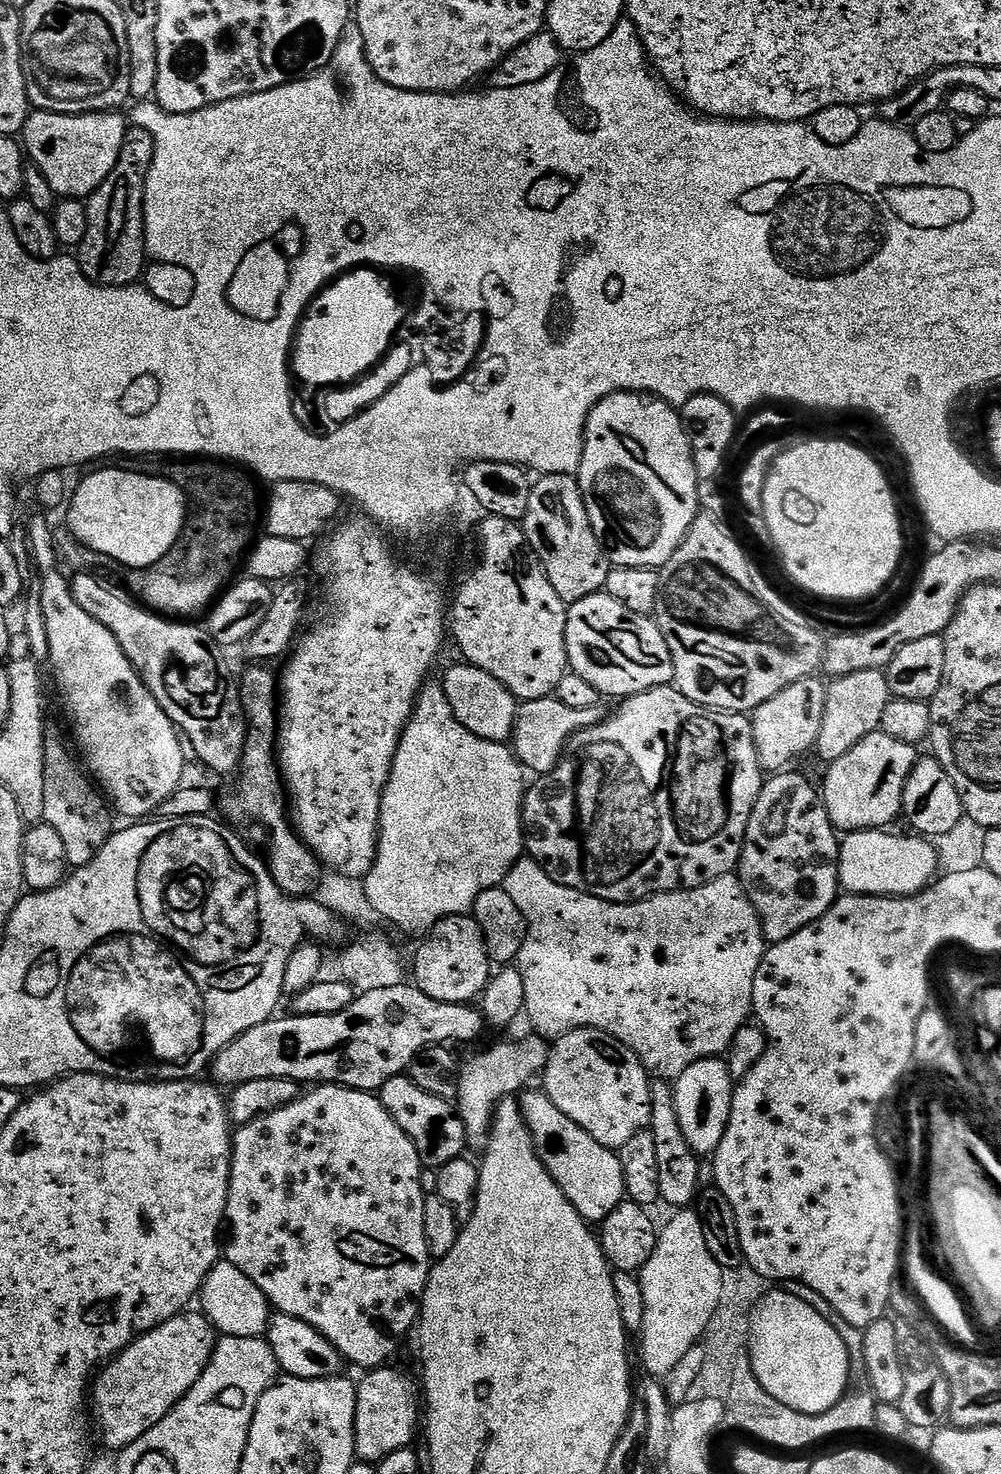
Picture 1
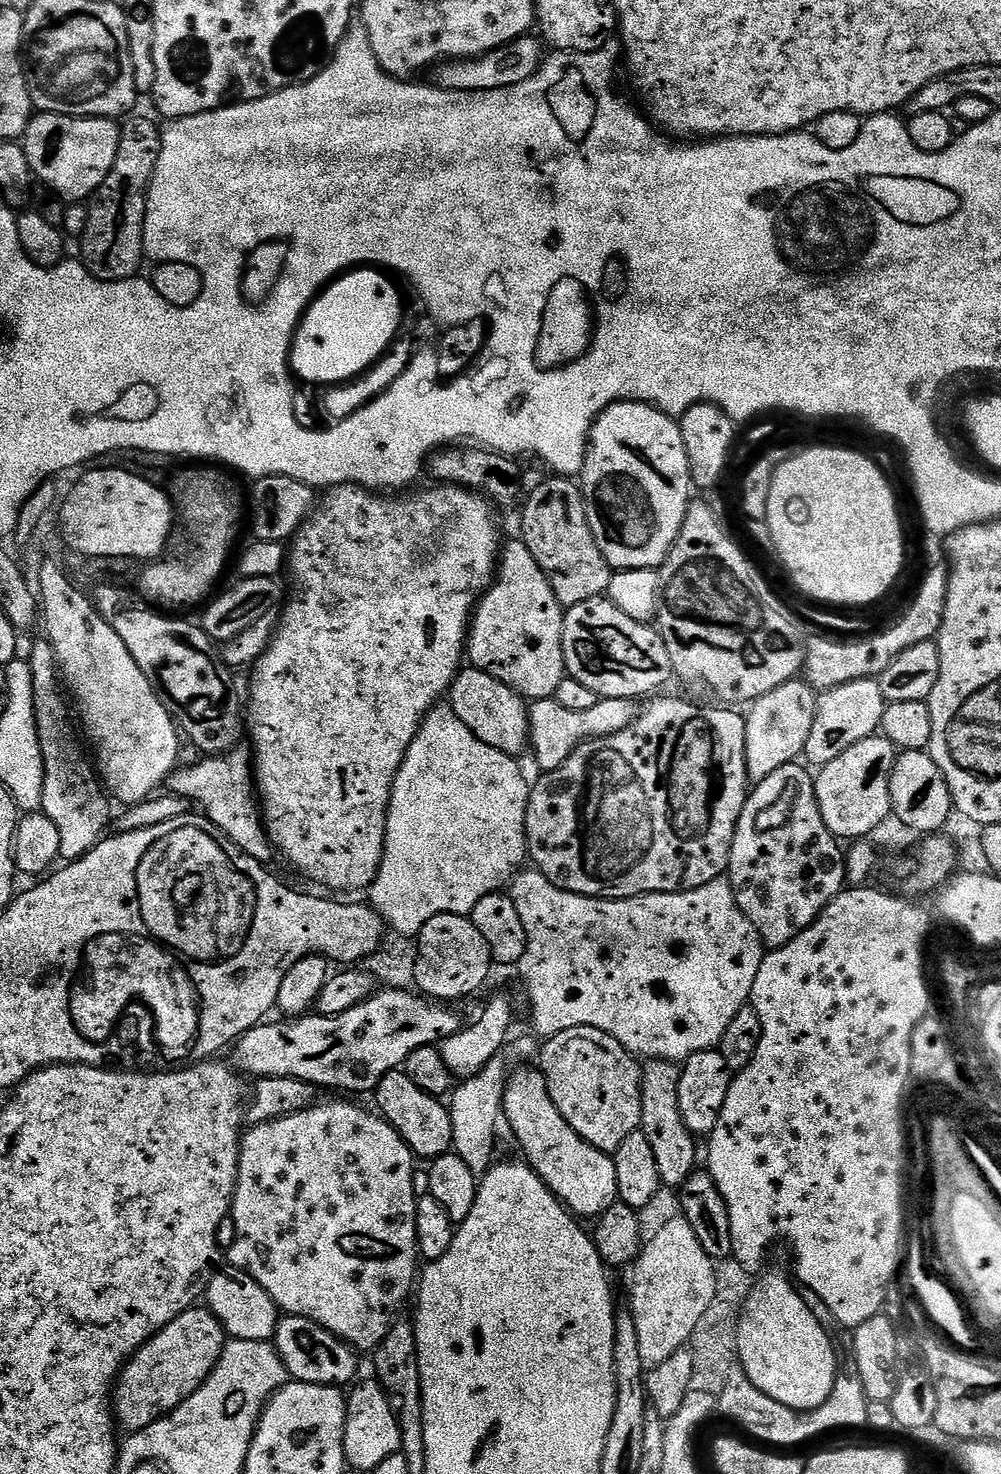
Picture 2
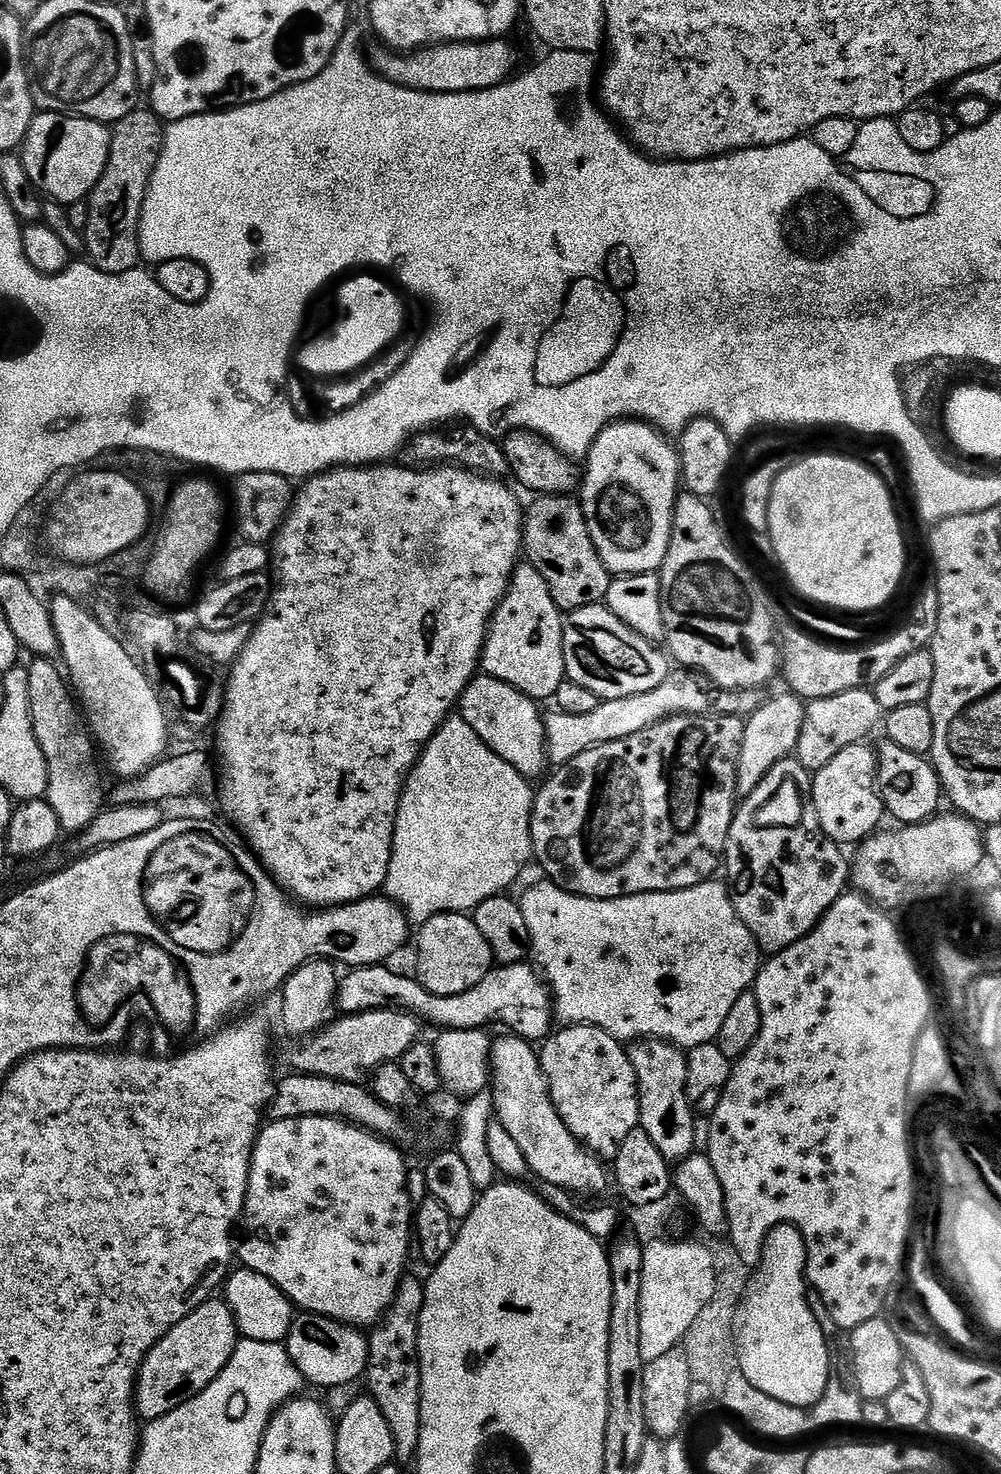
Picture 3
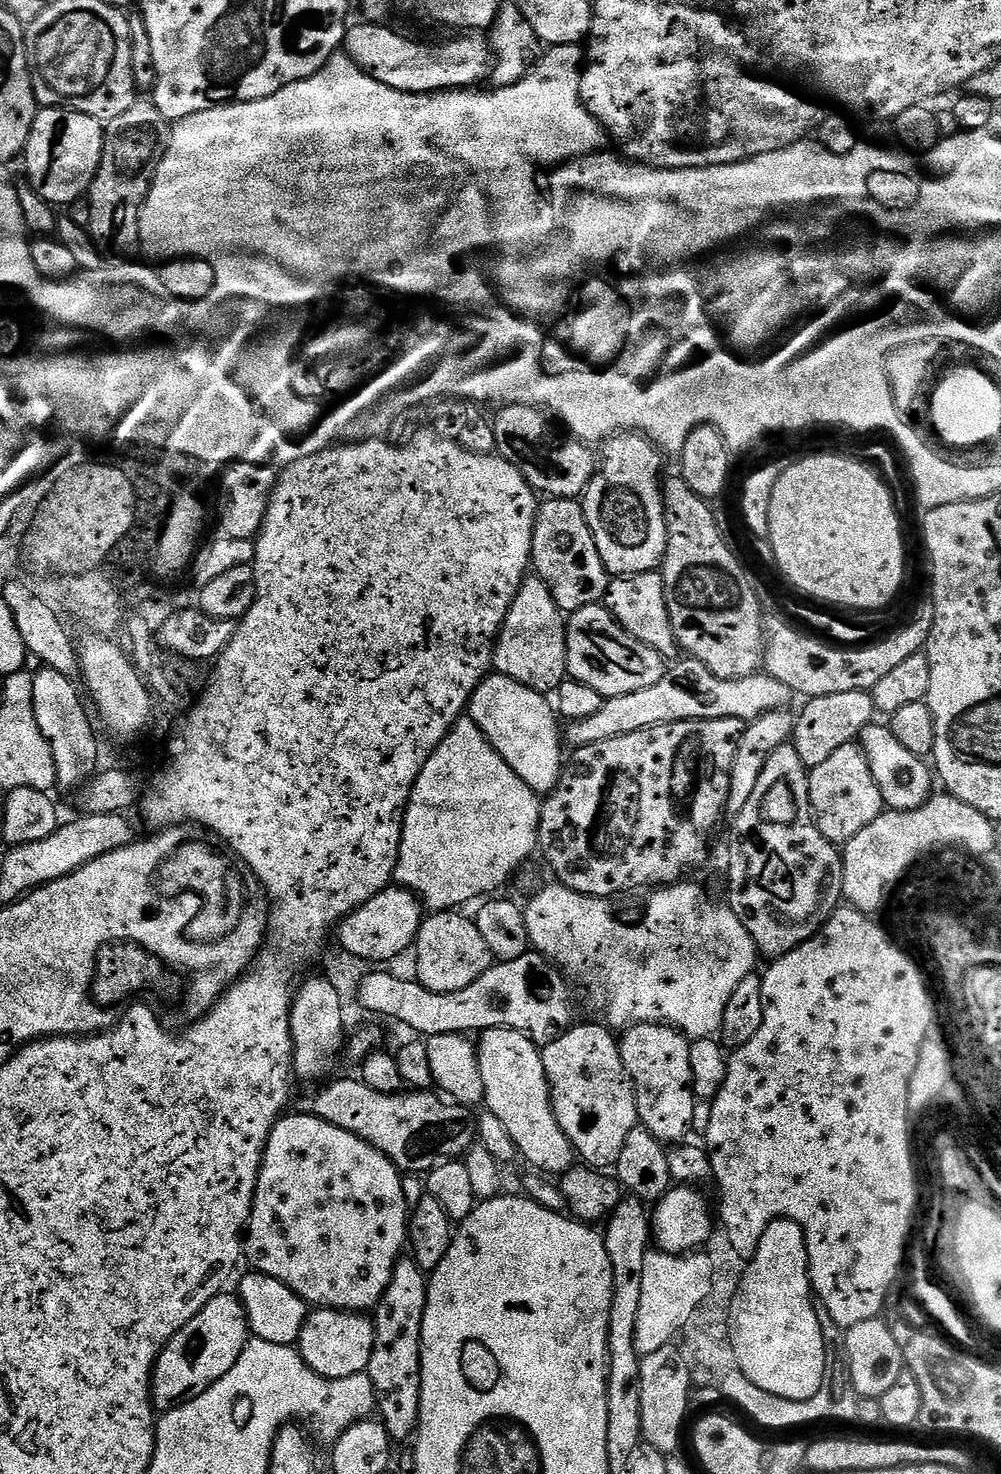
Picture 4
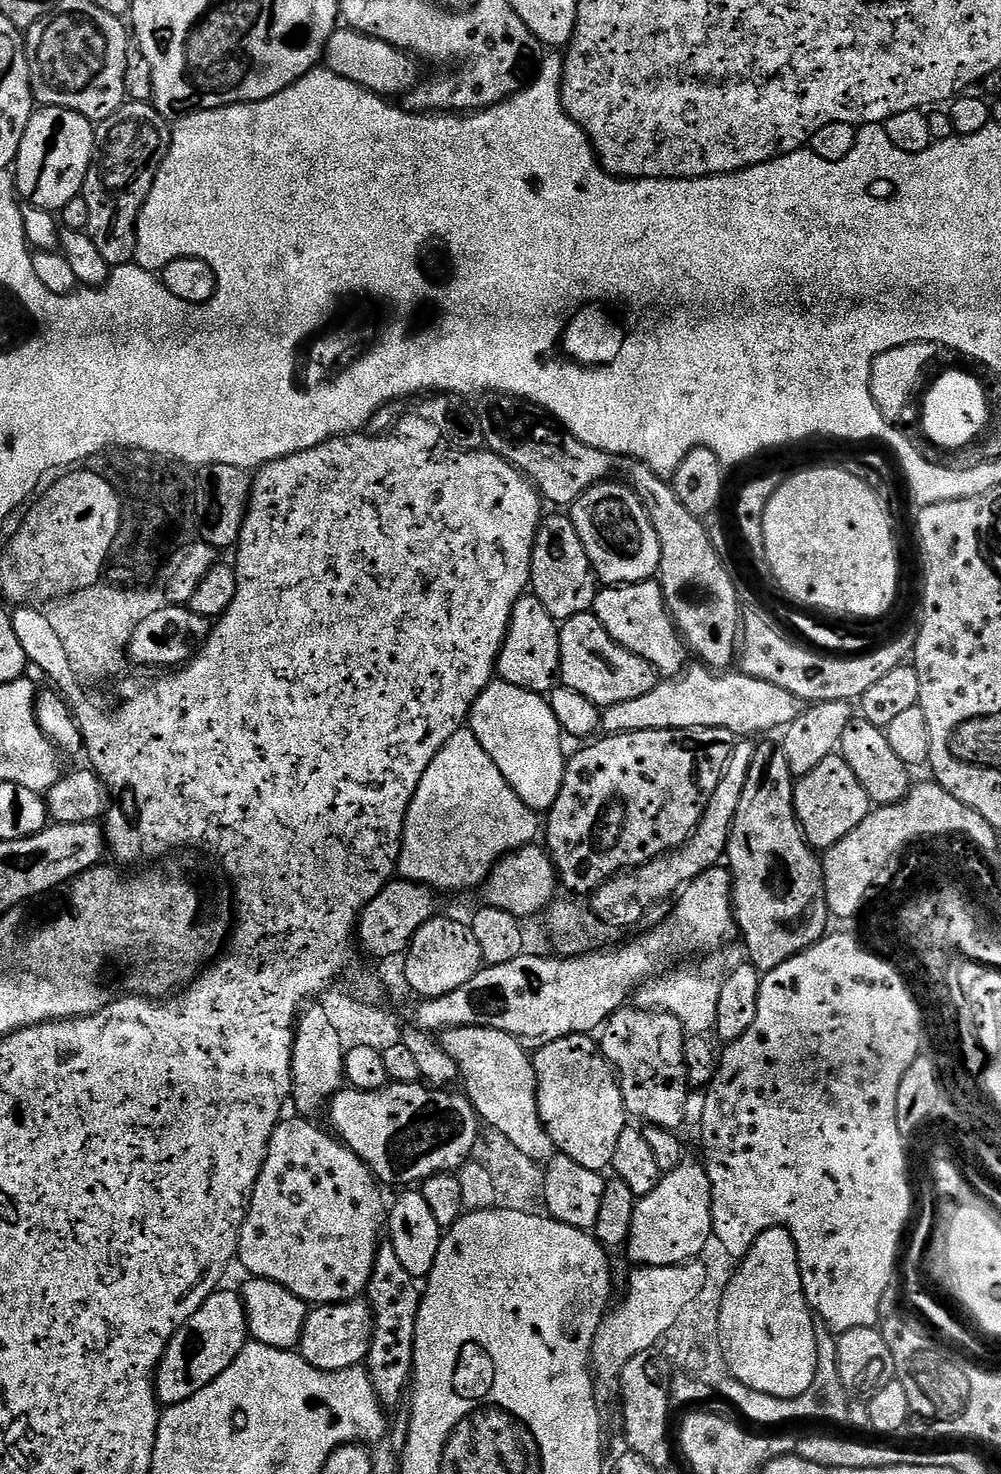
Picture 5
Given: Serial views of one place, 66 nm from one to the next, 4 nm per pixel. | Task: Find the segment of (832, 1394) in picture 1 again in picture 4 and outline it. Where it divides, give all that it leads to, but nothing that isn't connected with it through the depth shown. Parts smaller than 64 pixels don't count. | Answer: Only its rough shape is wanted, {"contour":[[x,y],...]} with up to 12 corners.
{"contour":[[770,1222],[727,1314],[731,1359],[809,1400],[830,1348],[798,1222]]}

